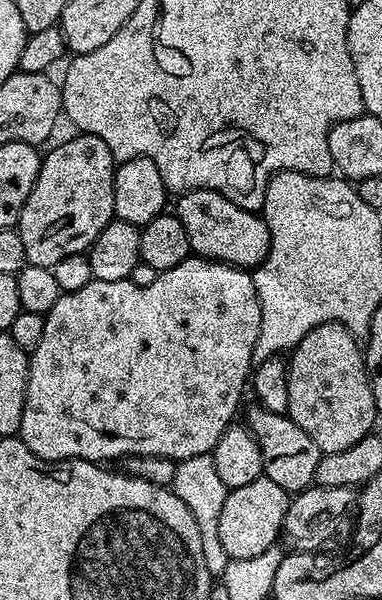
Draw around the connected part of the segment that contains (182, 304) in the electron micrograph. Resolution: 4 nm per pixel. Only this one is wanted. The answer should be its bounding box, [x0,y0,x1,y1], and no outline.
[18,257,260,464]

